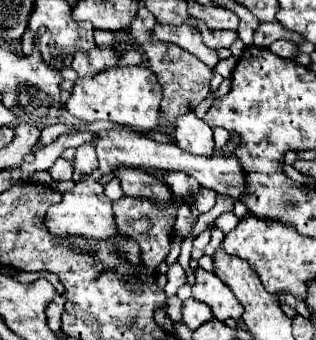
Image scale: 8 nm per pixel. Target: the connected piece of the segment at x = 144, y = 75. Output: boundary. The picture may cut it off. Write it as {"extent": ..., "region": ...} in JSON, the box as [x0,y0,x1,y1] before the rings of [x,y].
{"extent":[65,66,161,134],"region":[[[131,66],[131,68],[111,68],[93,78],[79,78],[73,86],[73,94],[67,100],[65,108],[71,116],[85,120],[87,124],[95,120],[115,122],[139,134],[155,132],[159,126],[159,102],[161,102],[161,86],[157,76],[147,66]]]}

